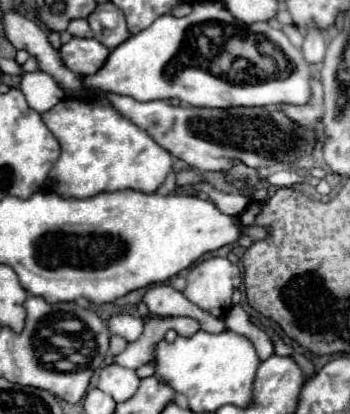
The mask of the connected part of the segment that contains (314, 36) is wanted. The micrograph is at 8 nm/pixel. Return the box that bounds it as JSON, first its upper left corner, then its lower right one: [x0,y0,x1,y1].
[302,27,326,63]

